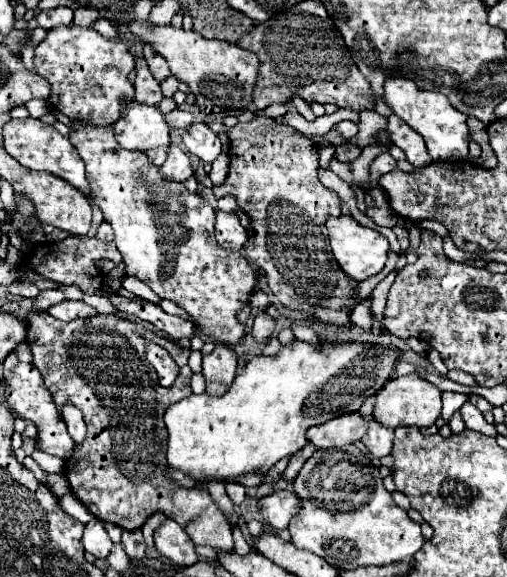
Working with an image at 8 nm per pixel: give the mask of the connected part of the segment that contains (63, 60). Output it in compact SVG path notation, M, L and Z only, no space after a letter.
M57 25L35 49L35 71L51 85L51 105L69 119L87 119L95 125L113 125L123 111L121 95L133 97L133 85L127 75L133 71L133 55L127 45L115 37L105 39L91 27Z

